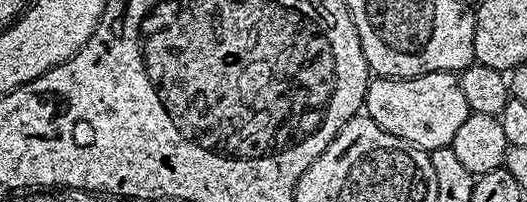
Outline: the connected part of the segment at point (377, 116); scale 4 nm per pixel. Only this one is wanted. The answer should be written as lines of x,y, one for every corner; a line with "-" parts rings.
430,72
424,76
411,76
407,80
398,78
372,79
367,85
365,112
373,122
377,122
377,126
381,126
389,134
393,134
413,146
422,148
428,154
438,148
448,147
453,142
457,129
472,113
469,102
465,102
465,94
461,90
458,75
454,72

